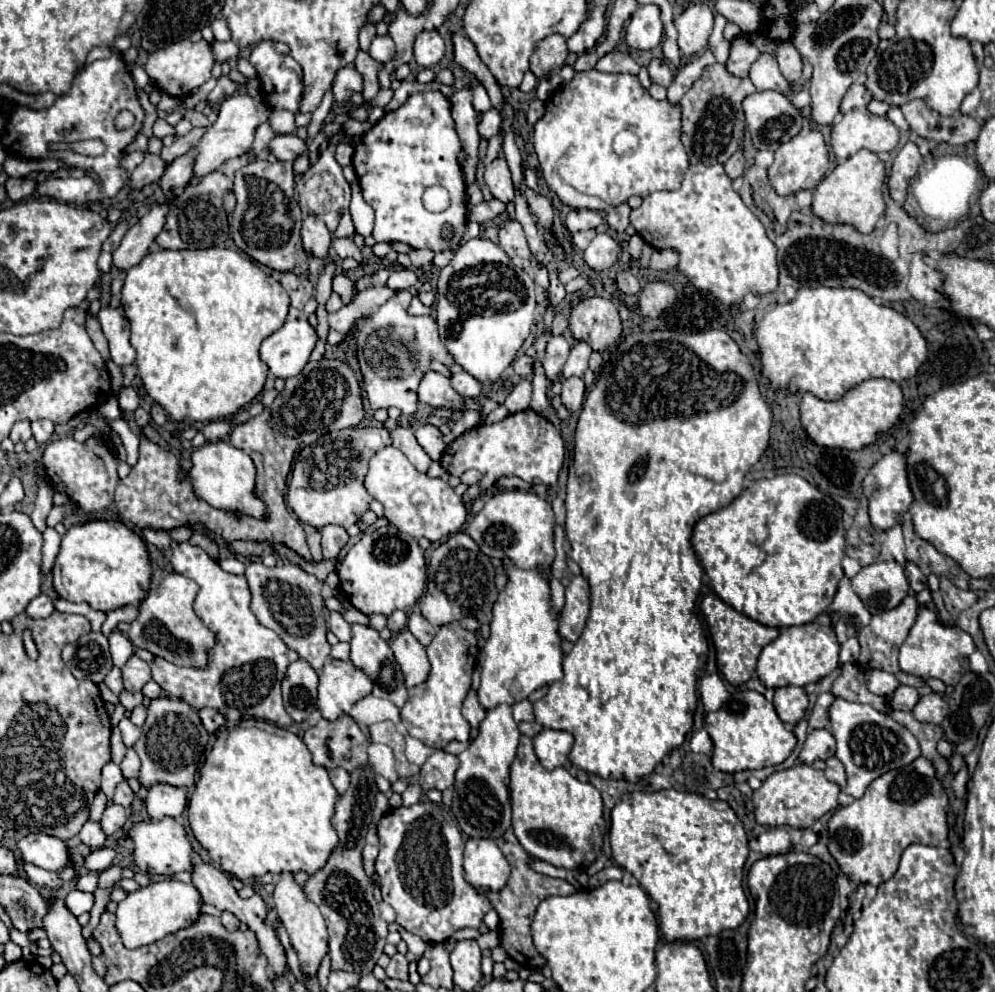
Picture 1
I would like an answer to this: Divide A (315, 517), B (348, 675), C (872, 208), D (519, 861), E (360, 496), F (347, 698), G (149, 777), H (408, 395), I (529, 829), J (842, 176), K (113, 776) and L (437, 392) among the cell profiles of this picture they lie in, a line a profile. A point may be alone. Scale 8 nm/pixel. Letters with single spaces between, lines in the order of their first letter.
A E
B F
C J
D
G
H
I
K
L

